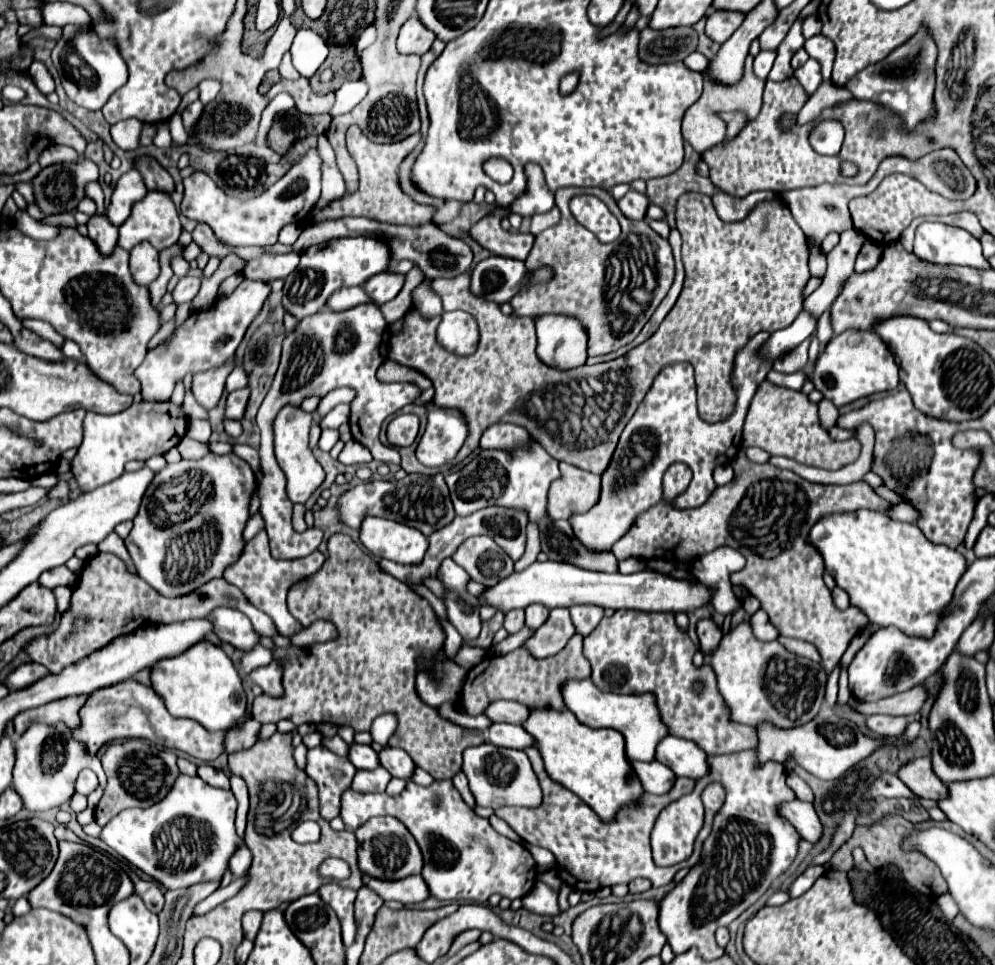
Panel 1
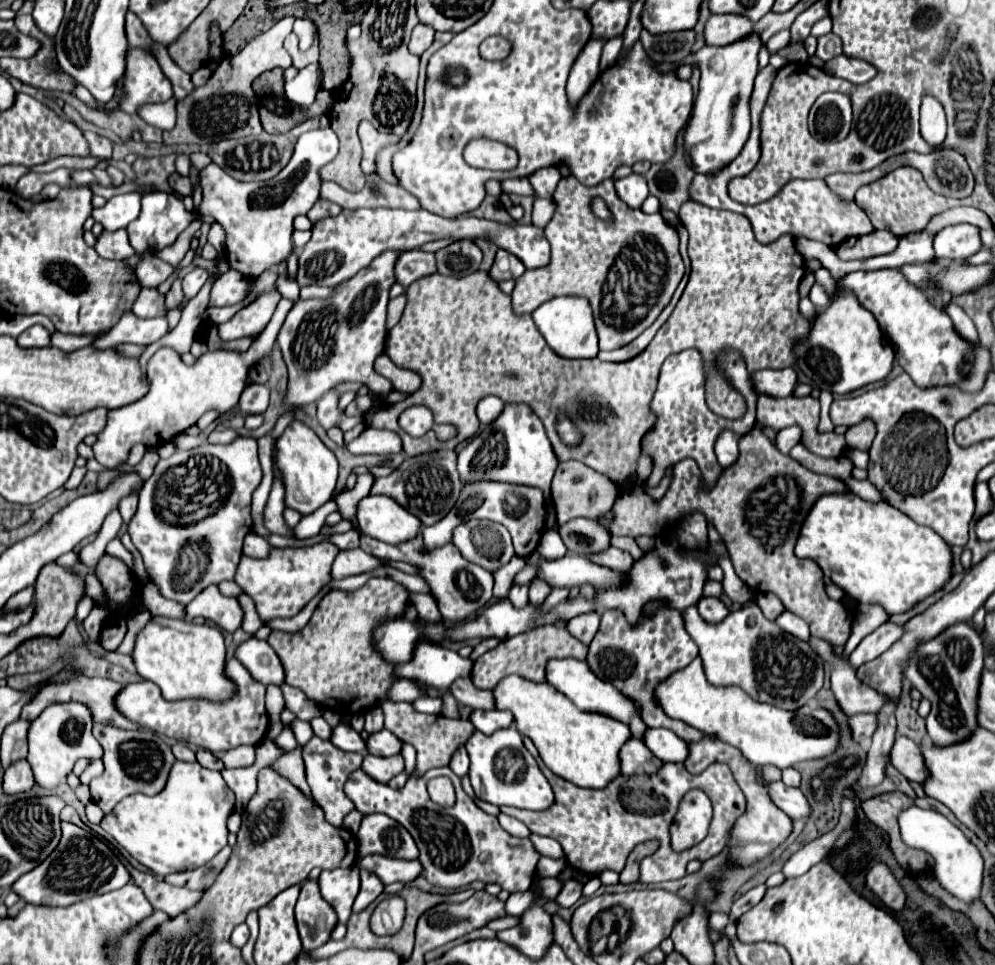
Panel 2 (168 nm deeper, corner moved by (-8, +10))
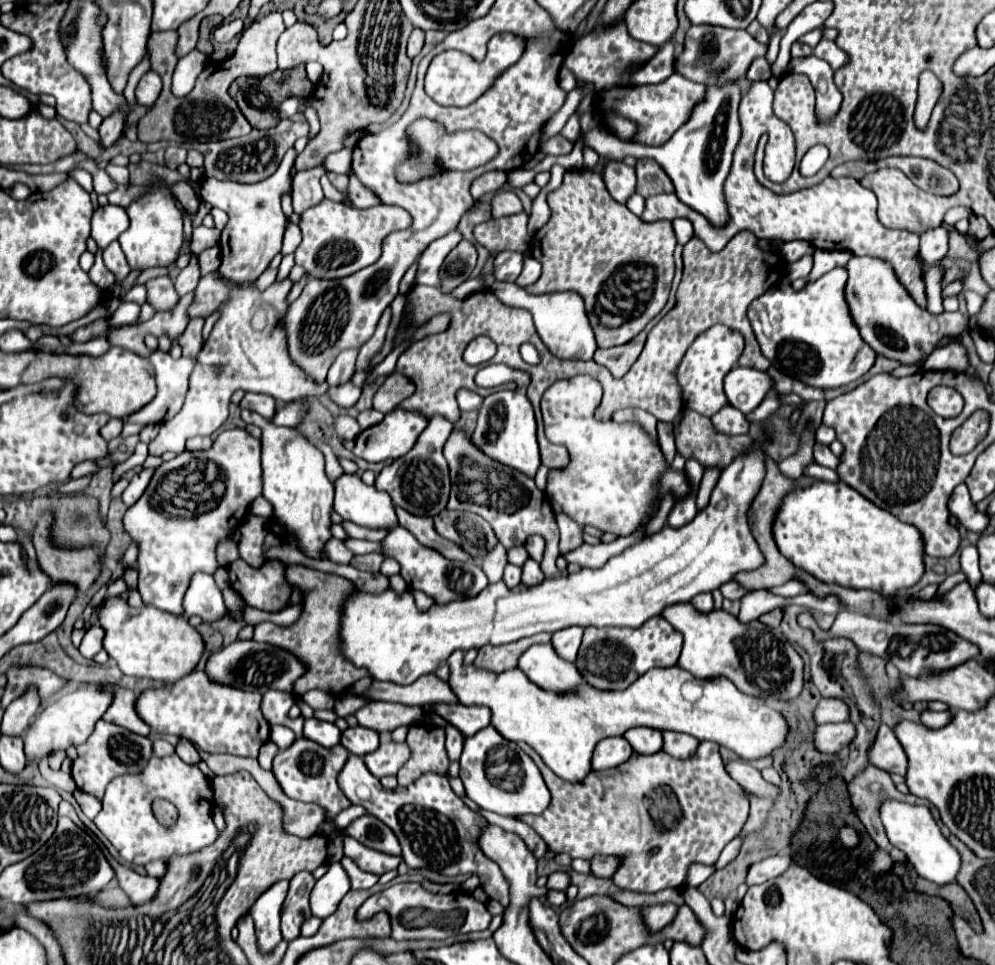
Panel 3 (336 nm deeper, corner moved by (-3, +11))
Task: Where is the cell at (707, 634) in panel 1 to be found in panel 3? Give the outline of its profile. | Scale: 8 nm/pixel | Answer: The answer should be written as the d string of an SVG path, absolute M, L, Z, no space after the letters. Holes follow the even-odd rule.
M711 593L695 595L695 599L691 599L691 603L693 603L695 609L699 609L699 611L703 611L703 613L713 611L713 597L711 597Z

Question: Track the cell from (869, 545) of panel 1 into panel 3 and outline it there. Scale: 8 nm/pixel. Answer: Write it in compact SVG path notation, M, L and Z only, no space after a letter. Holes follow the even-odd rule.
M815 481L811 487L787 493L775 515L773 535L783 557L825 583L893 595L905 593L923 575L921 533L871 505L847 483Z

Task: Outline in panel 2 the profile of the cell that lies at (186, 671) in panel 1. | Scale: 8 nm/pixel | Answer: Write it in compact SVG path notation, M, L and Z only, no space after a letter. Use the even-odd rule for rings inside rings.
M154 616L138 634L134 646L136 670L144 680L160 686L166 700L232 700L236 684L226 676L224 636L214 626L196 626L184 620Z

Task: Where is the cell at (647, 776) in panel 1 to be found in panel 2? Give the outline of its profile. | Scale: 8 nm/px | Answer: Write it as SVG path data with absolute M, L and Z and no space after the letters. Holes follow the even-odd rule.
M630 738L622 750L620 750L620 760L622 760L622 774L624 776L638 776L638 774L656 774L660 770L660 760L648 752L648 746L638 740Z

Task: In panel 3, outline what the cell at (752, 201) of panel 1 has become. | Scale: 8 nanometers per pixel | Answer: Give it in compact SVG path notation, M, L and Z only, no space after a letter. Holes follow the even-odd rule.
M767 81L751 83L741 99L741 105L739 105L741 139L733 155L731 173L725 181L725 197L729 203L729 213L731 213L731 223L727 227L717 229L709 225L703 217L699 217L699 213L683 205L675 193L647 197L641 221L653 223L661 219L673 221L673 219L685 217L693 223L695 237L699 237L711 251L721 251L729 243L731 235L739 231L751 231L757 239L781 239L781 241L803 239L803 241L809 241L815 249L851 251L853 255L861 255L861 257L863 255L877 257L893 265L901 285L915 299L915 303L919 303L919 307L925 309L927 295L925 295L921 261L917 257L919 235L905 229L883 227L877 219L877 197L871 189L863 187L857 179L851 179L851 177L839 177L839 179L827 177L819 185L813 185L809 189L801 189L789 195L777 195L757 181L753 173L753 155L757 149L757 141L767 131L769 125L779 125L781 121L775 117L771 103L773 103L773 91Z

